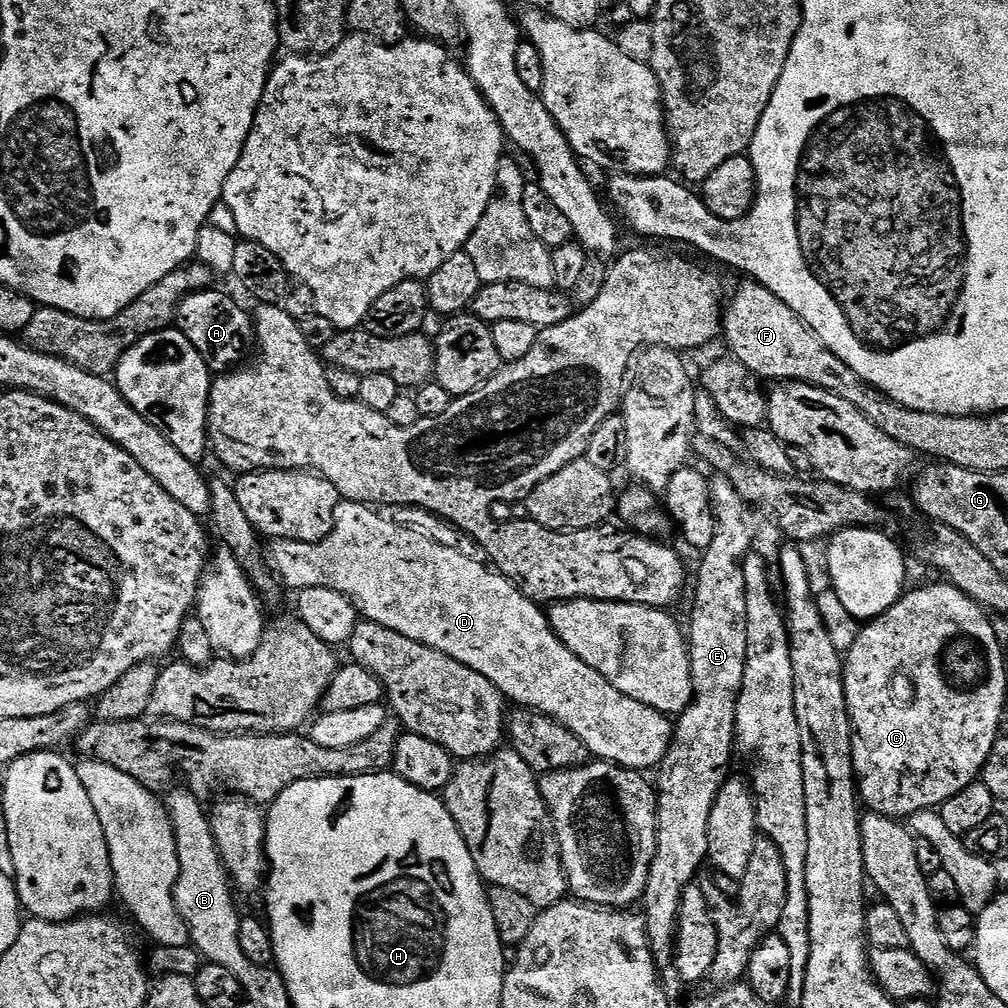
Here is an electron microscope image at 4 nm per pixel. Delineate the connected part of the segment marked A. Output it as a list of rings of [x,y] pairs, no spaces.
[[[210,287],[202,292],[191,292],[188,296],[183,296],[176,305],[174,328],[190,340],[213,373],[223,374],[245,359],[244,351],[248,344],[250,348],[254,340],[254,320],[250,312],[234,297],[216,291],[215,287]]]

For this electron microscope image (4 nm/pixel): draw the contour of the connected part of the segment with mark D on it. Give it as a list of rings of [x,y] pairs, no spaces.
[[[344,500],[336,507],[336,521],[332,527],[331,534],[327,538],[319,540],[317,544],[298,542],[297,540],[273,540],[266,548],[267,563],[270,565],[273,573],[283,583],[285,580],[293,590],[301,588],[338,590],[338,594],[350,598],[350,602],[363,619],[374,622],[378,626],[386,626],[386,630],[394,630],[398,634],[406,634],[406,638],[410,638],[414,642],[422,642],[422,646],[430,646],[434,650],[438,650],[442,654],[446,654],[450,658],[470,666],[470,670],[478,670],[478,674],[490,678],[490,682],[494,682],[497,690],[511,703],[513,700],[513,705],[535,708],[536,711],[542,714],[553,716],[562,726],[566,726],[574,734],[578,734],[578,738],[582,738],[582,742],[587,746],[589,753],[593,757],[599,758],[604,762],[618,764],[621,768],[635,768],[637,770],[645,770],[644,768],[655,769],[662,763],[664,755],[668,753],[668,748],[672,744],[672,733],[674,731],[673,721],[669,717],[658,710],[647,708],[642,702],[634,702],[634,698],[626,698],[626,694],[622,694],[622,690],[614,690],[614,686],[610,686],[610,682],[606,682],[606,678],[602,678],[602,674],[598,674],[598,670],[586,666],[586,662],[582,662],[582,658],[574,655],[560,641],[558,634],[553,630],[552,624],[547,618],[545,609],[537,604],[536,601],[531,600],[530,597],[523,596],[520,589],[511,580],[507,580],[506,577],[489,567],[487,563],[484,563],[485,565],[479,564],[478,561],[471,560],[466,553],[459,552],[458,549],[451,548],[448,544],[439,544],[438,541],[431,540],[430,537],[423,536],[422,533],[415,532],[412,528],[403,528],[402,525],[395,524],[394,521],[387,520],[386,517],[379,516],[376,512],[379,511],[375,507],[367,504],[356,504],[353,500]]]

